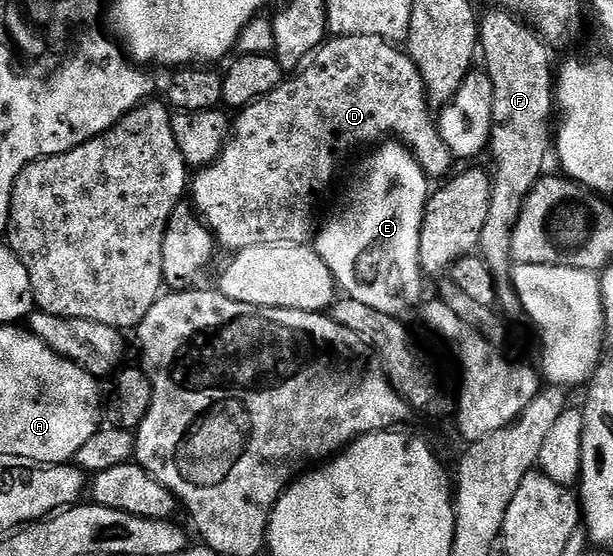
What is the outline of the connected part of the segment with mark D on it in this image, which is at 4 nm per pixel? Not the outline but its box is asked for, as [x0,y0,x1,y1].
[188,36,452,250]

